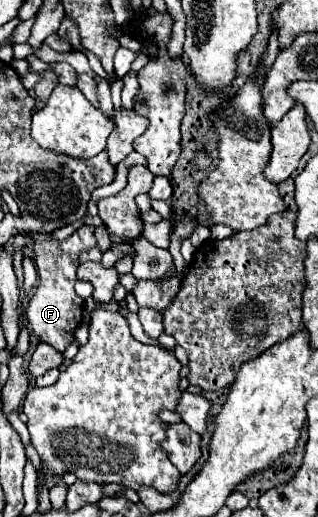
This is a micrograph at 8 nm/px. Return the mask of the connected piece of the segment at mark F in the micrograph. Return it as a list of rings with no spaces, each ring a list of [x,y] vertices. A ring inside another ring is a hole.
[[[82,225],[78,231],[74,231],[66,241],[38,241],[34,243],[34,265],[38,271],[38,285],[32,293],[32,299],[26,307],[26,317],[30,323],[32,333],[40,339],[50,343],[60,353],[66,351],[66,347],[74,341],[74,331],[82,323],[82,297],[76,295],[74,283],[76,283],[76,269],[78,269],[78,255],[84,249],[90,249],[96,245],[94,227]]]

